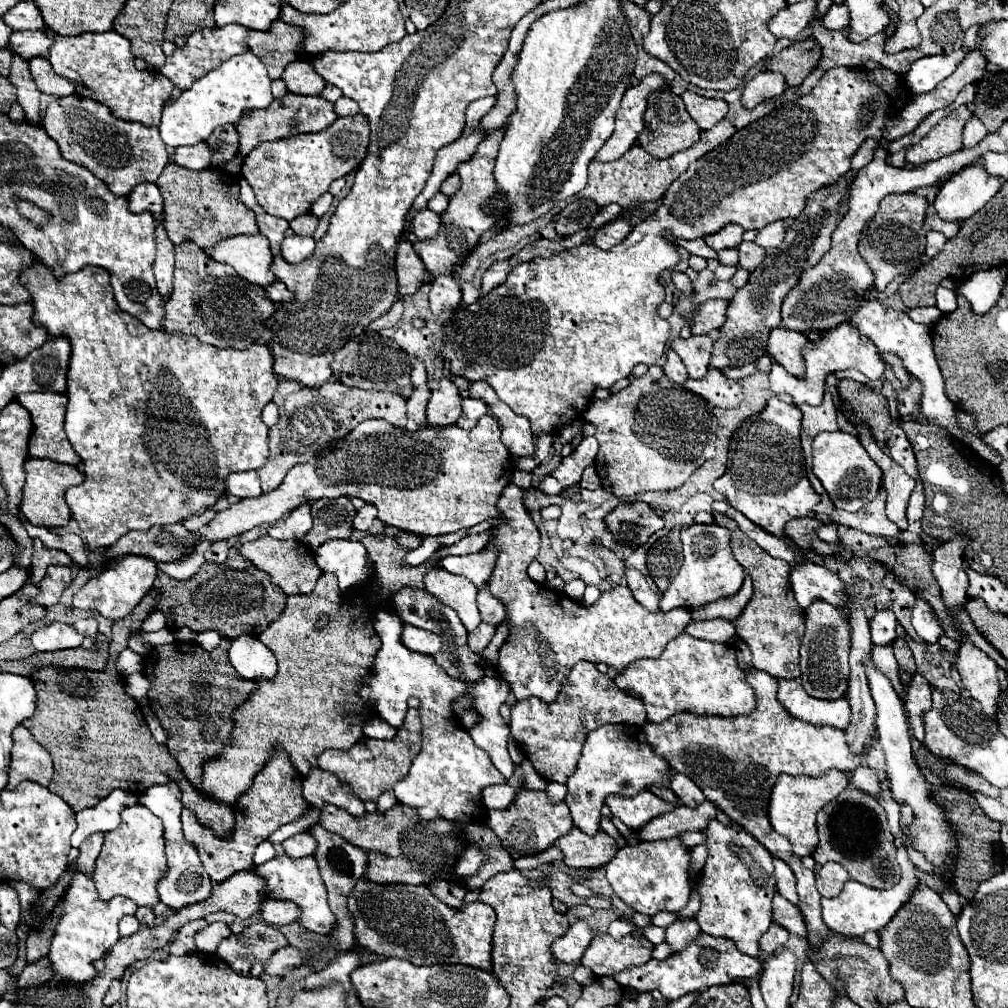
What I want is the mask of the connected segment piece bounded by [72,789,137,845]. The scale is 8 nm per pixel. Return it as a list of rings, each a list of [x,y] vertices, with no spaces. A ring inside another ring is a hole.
[[[116,789],[114,793],[110,793],[110,797],[104,797],[102,801],[98,801],[96,807],[90,807],[90,809],[76,813],[78,829],[72,835],[72,845],[82,845],[82,841],[96,831],[108,833],[108,831],[116,829],[120,811],[128,804],[134,805],[136,802],[137,796],[134,793]]]

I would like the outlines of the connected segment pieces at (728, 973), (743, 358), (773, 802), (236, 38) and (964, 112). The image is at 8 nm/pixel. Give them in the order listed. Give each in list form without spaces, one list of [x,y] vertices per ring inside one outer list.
[[[700,935],[684,951],[674,953],[664,961],[650,959],[646,965],[628,967],[622,973],[614,975],[614,979],[620,987],[634,987],[640,993],[658,989],[668,1001],[672,1001],[672,999],[680,999],[686,993],[692,993],[692,991],[704,991],[712,985],[734,983],[742,977],[758,977],[760,967],[762,967],[762,963],[758,961],[758,957],[748,957],[748,955],[740,953],[730,939],[716,939],[710,935]]]
[[[868,139],[862,143],[862,147],[854,153],[852,157],[852,169],[840,179],[836,181],[834,185],[826,187],[826,189],[820,189],[818,193],[810,195],[810,201],[806,203],[806,209],[802,211],[802,217],[796,217],[796,223],[790,231],[786,231],[786,237],[782,241],[782,245],[778,247],[778,253],[772,253],[772,255],[766,255],[766,259],[762,261],[762,265],[758,265],[756,271],[750,273],[748,277],[748,283],[736,291],[736,295],[732,297],[730,301],[730,307],[728,307],[728,313],[726,313],[726,323],[722,325],[720,329],[720,337],[718,341],[714,343],[714,349],[712,349],[712,359],[710,359],[710,365],[714,367],[744,367],[748,363],[754,363],[758,361],[764,353],[766,353],[766,341],[770,337],[770,329],[776,329],[780,327],[780,305],[788,293],[790,287],[794,287],[794,283],[798,281],[800,273],[808,267],[814,267],[820,257],[830,249],[830,235],[832,231],[836,229],[840,217],[842,217],[842,211],[844,211],[844,205],[842,201],[846,199],[846,187],[850,185],[850,181],[854,179],[854,175],[858,173],[858,169],[862,169],[864,165],[868,165],[874,157],[874,147],[878,147],[878,141],[876,139]]]
[[[830,769],[826,775],[822,777],[808,777],[808,775],[780,775],[772,795],[770,795],[770,823],[776,829],[776,833],[780,833],[782,837],[786,837],[792,843],[792,851],[798,857],[806,857],[812,855],[816,851],[818,845],[818,833],[816,833],[816,813],[828,805],[834,797],[838,797],[840,791],[844,791],[848,787],[848,777],[846,773],[838,771],[838,769]]]
[[[226,25],[226,27],[214,27],[214,29],[200,29],[194,35],[188,37],[188,45],[186,47],[176,47],[172,57],[166,57],[164,67],[160,69],[162,75],[166,75],[180,91],[190,89],[190,85],[198,79],[204,77],[206,73],[210,73],[212,69],[216,69],[218,65],[222,65],[222,61],[246,53],[246,35],[248,29],[242,25]]]
[[[960,105],[952,115],[942,119],[920,143],[906,149],[906,161],[912,165],[922,165],[954,151],[962,149],[964,125],[972,119],[972,111]]]

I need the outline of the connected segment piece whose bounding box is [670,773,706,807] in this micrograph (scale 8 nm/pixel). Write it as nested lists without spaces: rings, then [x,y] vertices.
[[[676,773],[676,775],[672,777],[672,785],[670,785],[670,789],[678,795],[678,799],[680,799],[682,805],[696,807],[696,805],[700,805],[702,801],[706,801],[704,793],[702,793],[702,791],[700,791],[700,789],[686,777],[686,775]]]

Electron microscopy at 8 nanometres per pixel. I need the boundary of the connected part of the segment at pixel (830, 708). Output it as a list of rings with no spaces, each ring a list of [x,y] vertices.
[[[800,677],[790,681],[780,681],[778,699],[786,707],[786,711],[790,711],[790,715],[808,721],[812,725],[830,725],[846,729],[850,721],[850,705],[846,697],[840,697],[836,701],[814,699],[808,693],[804,693]]]

